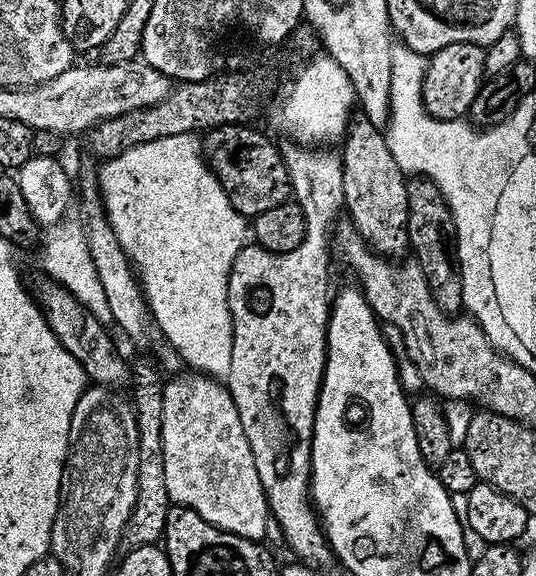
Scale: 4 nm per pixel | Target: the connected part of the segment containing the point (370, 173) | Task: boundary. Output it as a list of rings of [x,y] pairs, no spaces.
[[[354,117],[350,120],[350,126],[340,143],[340,154],[342,156],[342,172],[344,173],[344,207],[348,211],[348,219],[358,235],[367,243],[375,254],[387,257],[400,257],[409,248],[407,237],[407,221],[409,213],[408,205],[408,175],[402,171],[396,163],[395,157],[386,144],[386,136],[383,129],[372,125],[365,117]]]

